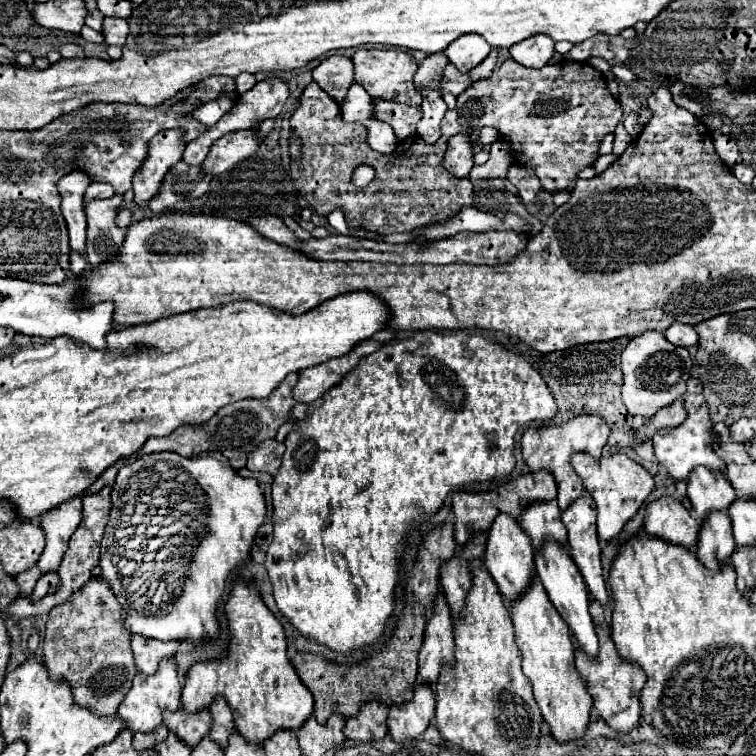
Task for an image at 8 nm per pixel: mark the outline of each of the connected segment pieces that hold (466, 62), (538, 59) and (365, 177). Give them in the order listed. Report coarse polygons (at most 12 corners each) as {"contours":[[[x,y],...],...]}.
{"contours":[[[463,34],[443,52],[459,72],[487,58],[491,46],[479,34]],[[531,36],[509,48],[527,68],[545,66],[555,54],[549,36]],[[357,166],[351,182],[357,188],[373,180],[371,166]]]}

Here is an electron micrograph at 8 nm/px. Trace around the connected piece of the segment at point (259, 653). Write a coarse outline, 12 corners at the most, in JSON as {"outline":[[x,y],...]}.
{"outline":[[243,582],[225,612],[229,656],[191,666],[187,714],[221,696],[259,744],[299,730],[313,696],[281,622]]}

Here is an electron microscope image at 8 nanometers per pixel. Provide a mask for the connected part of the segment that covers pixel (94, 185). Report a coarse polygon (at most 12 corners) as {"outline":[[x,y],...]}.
{"outline":[[91,182],[85,190],[85,204],[97,198],[111,198],[109,184]]}

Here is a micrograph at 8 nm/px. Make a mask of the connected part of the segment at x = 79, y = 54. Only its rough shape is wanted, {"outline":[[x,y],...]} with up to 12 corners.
{"outline":[[63,44],[59,48],[63,58],[83,58],[79,44]]}

